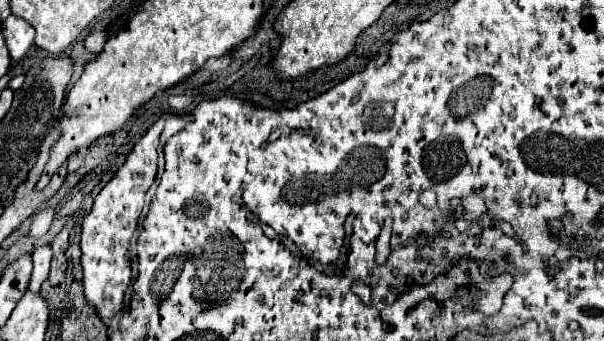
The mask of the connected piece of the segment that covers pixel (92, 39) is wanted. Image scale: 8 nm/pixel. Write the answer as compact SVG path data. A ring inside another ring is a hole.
M92 32L86 36L84 40L84 46L88 52L92 54L100 54L102 48L104 48L104 42L106 42L106 32Z

